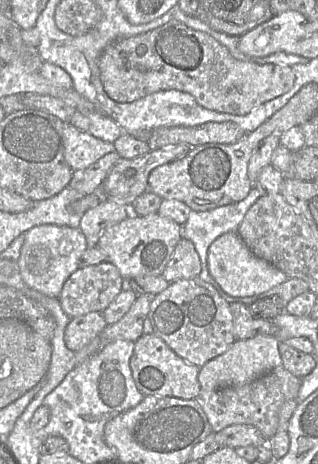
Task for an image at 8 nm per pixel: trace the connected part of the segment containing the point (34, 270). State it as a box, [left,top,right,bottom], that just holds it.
[18,224,87,298]

